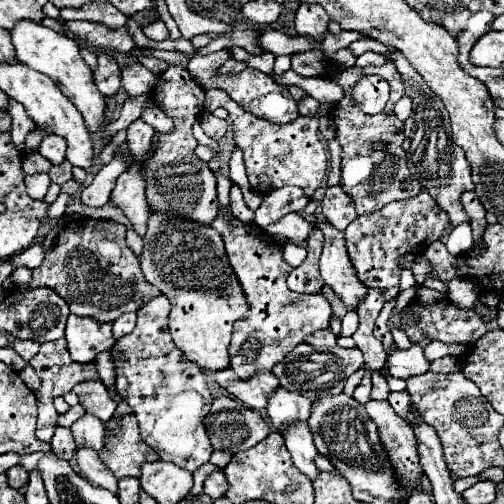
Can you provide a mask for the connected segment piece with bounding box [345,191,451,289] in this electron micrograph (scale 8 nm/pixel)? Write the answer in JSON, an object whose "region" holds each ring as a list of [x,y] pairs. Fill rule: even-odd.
{"region":[[[421,191],[419,195],[405,201],[393,201],[379,211],[353,219],[345,229],[345,239],[359,281],[367,287],[377,289],[399,285],[399,259],[405,257],[405,253],[421,253],[429,243],[441,239],[449,227],[449,215],[437,205],[437,201],[427,191]]]}

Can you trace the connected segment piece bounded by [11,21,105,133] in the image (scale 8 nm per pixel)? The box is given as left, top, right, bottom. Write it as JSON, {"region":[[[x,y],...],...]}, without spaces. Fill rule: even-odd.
{"region":[[[17,21],[15,29],[11,29],[11,41],[13,41],[13,47],[15,47],[17,59],[21,63],[29,65],[31,69],[51,77],[55,81],[55,85],[61,89],[61,93],[81,111],[87,129],[91,133],[99,131],[101,121],[103,121],[105,97],[95,87],[93,73],[85,65],[85,61],[83,61],[83,57],[79,53],[77,41],[73,37],[69,37],[69,35],[61,35],[61,33],[53,31],[51,27],[37,25],[35,21]]]}

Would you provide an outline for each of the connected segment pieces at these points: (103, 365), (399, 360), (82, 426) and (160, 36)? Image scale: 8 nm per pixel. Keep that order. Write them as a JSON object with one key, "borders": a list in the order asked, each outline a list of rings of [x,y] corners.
{"borders":[[[[109,351],[105,353],[99,353],[99,357],[95,359],[97,361],[97,367],[99,367],[99,375],[105,383],[105,387],[111,387],[115,385],[115,365],[113,365],[113,359],[109,357]]],[[[411,343],[409,349],[405,351],[395,351],[383,371],[387,369],[387,373],[391,373],[393,377],[401,377],[401,379],[407,379],[407,377],[413,377],[413,375],[421,375],[425,371],[429,371],[429,361],[423,357],[423,347],[417,345],[417,343]]],[[[83,415],[79,421],[71,425],[77,447],[89,447],[97,453],[105,447],[105,427],[95,415]]],[[[159,19],[159,21],[153,21],[153,25],[149,25],[147,29],[143,29],[145,35],[149,39],[155,39],[155,41],[163,41],[169,37],[169,29],[165,27],[165,23]]]]}

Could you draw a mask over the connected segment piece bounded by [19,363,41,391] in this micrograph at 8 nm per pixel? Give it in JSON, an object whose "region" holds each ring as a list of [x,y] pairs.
{"region":[[[29,363],[25,365],[25,369],[21,369],[21,371],[19,371],[19,377],[21,377],[21,379],[23,379],[23,383],[25,383],[29,389],[33,389],[33,391],[35,391],[35,389],[39,387],[39,383],[41,383],[41,381],[39,381],[39,377],[35,375],[35,371],[33,371],[33,367],[31,367]]]}

